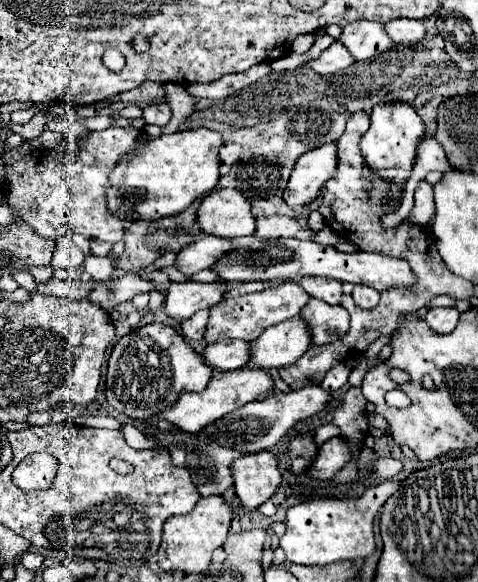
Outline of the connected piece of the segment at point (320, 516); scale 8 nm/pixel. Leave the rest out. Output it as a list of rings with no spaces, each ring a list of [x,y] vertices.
[[[382,481],[380,485],[368,487],[364,495],[356,501],[352,499],[312,499],[312,501],[304,501],[300,505],[290,507],[286,515],[286,533],[280,537],[280,547],[286,553],[286,561],[296,563],[296,565],[328,565],[340,559],[370,557],[376,551],[372,521],[376,513],[380,511],[380,507],[386,503],[386,499],[398,491],[398,487],[400,487],[398,481]]]

